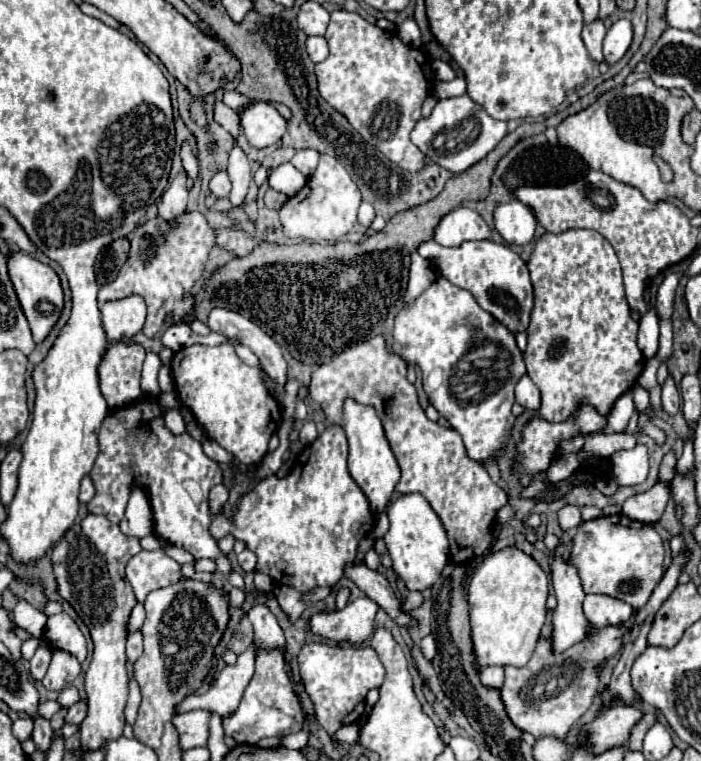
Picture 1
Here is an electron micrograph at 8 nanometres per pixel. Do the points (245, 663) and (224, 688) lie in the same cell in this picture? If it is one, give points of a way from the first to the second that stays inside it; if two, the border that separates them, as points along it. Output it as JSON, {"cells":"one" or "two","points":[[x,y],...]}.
{"cells":"one","points":[[227,690]]}

